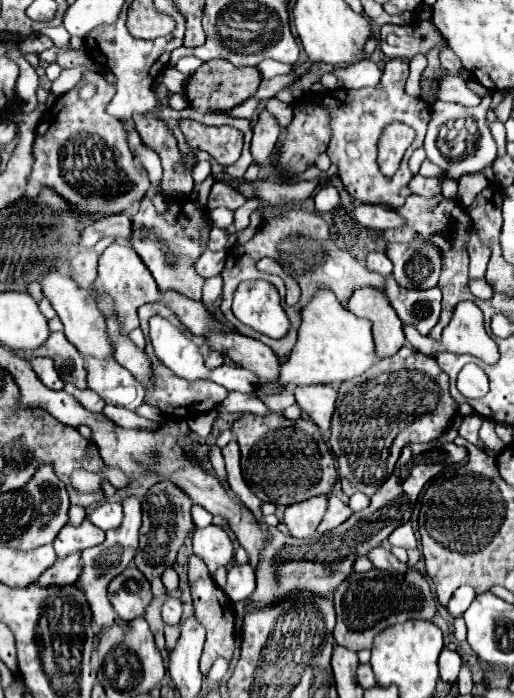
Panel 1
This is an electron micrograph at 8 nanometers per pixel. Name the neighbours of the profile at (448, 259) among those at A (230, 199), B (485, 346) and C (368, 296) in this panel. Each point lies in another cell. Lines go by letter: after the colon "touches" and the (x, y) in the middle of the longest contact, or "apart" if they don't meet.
A: apart
B: touches (449, 320)
C: apart

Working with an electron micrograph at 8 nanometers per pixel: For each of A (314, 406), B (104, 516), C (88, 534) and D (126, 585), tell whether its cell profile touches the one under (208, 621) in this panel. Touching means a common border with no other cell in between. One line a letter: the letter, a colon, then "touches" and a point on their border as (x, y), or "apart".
A: apart
B: apart
C: apart
D: apart

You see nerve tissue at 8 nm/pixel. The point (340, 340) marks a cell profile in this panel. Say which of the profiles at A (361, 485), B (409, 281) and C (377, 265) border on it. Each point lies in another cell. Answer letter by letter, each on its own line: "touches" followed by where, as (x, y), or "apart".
A: touches (359, 374)
B: apart
C: apart

